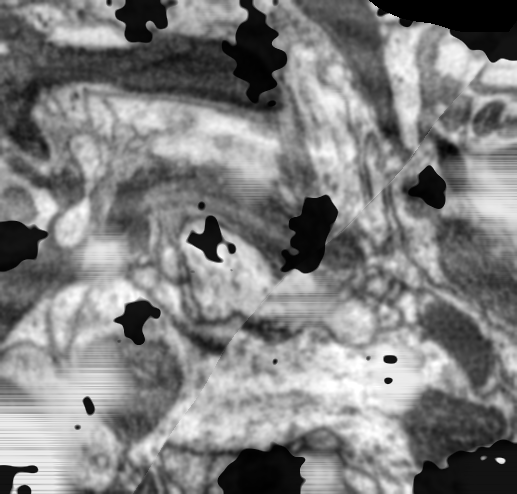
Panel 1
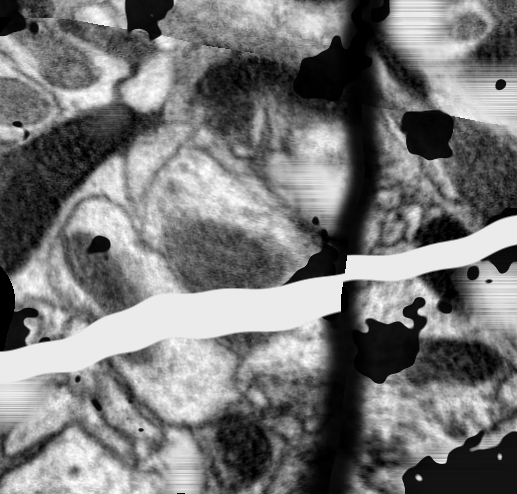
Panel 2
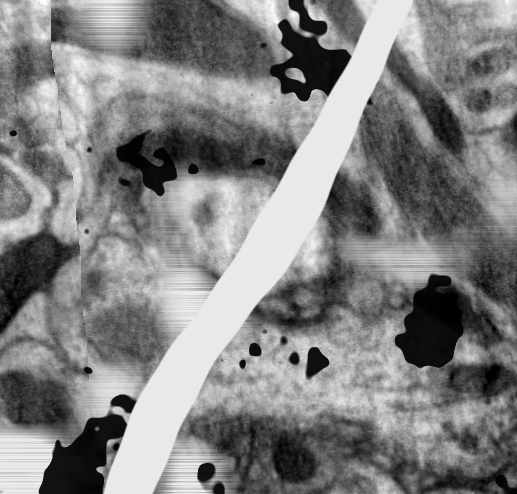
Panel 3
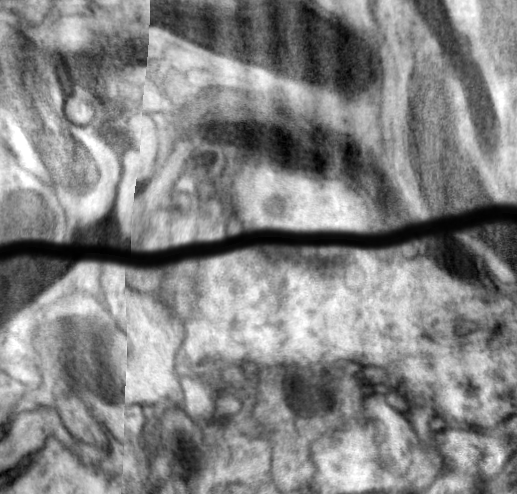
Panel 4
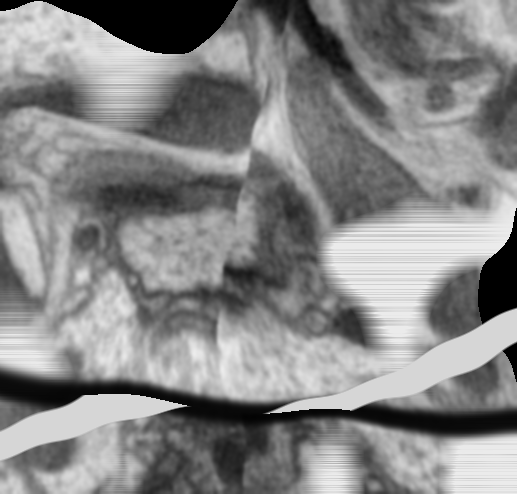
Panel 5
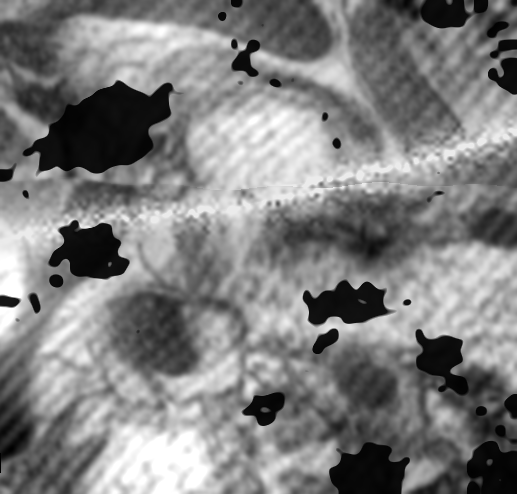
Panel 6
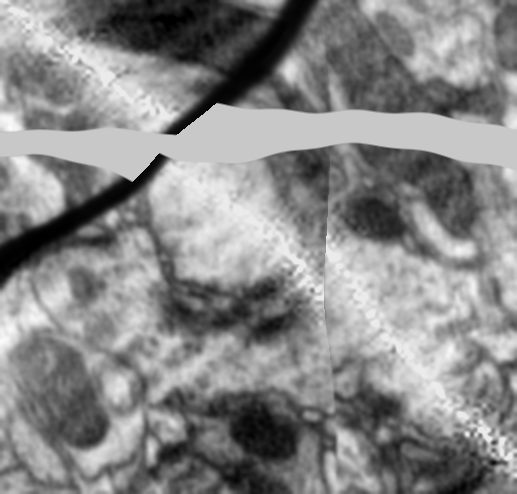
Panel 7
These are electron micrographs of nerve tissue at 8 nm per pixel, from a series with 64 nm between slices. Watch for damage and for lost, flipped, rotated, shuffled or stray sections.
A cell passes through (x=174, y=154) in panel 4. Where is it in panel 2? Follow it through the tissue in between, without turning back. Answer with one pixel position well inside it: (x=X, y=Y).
(x=146, y=155)

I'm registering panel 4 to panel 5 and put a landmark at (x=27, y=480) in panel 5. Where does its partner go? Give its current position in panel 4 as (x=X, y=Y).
(x=89, y=406)

